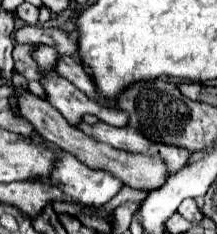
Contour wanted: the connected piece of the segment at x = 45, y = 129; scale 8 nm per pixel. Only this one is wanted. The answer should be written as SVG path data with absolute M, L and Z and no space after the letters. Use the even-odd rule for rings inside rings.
M29 90L27 92L21 92L19 94L19 108L21 108L21 114L35 126L35 130L45 138L49 140L51 144L57 144L61 150L73 154L77 160L81 160L83 164L87 164L89 168L101 168L105 172L111 172L113 176L125 180L127 186L131 188L137 188L137 190L155 190L155 188L161 188L167 178L169 178L169 172L167 172L167 166L165 166L165 160L161 156L147 156L147 154L133 154L133 152L125 152L125 150L117 150L109 144L103 144L103 142L97 142L93 138L89 138L87 134L83 134L81 130L77 130L75 126L71 126L57 108L53 108L47 100L41 100L37 96L33 96Z

